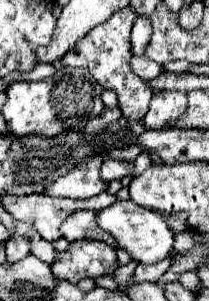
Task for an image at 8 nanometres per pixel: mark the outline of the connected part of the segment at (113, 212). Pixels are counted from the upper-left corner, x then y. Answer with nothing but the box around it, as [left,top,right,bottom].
[95,200,173,264]

